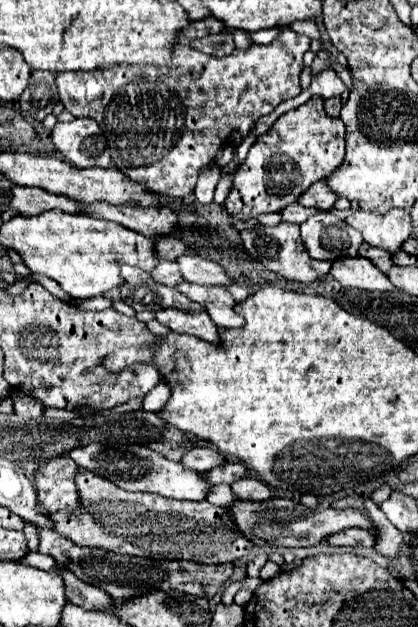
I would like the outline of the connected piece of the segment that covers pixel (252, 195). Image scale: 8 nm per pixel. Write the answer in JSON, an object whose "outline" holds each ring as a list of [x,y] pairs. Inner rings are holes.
{"outline":[[[314,96],[306,104],[298,106],[296,110],[290,110],[282,114],[272,128],[256,140],[256,144],[250,148],[244,164],[234,172],[232,190],[224,202],[226,212],[236,220],[250,220],[258,218],[260,214],[268,212],[282,212],[286,206],[298,202],[298,198],[318,180],[326,180],[334,170],[340,168],[344,162],[344,122],[340,118],[330,118],[324,110],[324,98]]]}

